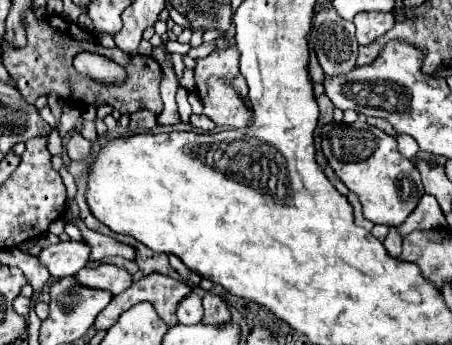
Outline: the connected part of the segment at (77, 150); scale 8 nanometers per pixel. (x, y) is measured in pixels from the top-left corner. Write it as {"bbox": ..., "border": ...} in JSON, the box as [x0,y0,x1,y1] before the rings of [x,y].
{"bbox":[67,132,91,160],"border":[[[75,132],[69,140],[67,140],[67,156],[69,158],[75,158],[75,160],[81,160],[81,158],[89,158],[89,152],[91,152],[91,142],[87,142],[79,132]]]}

